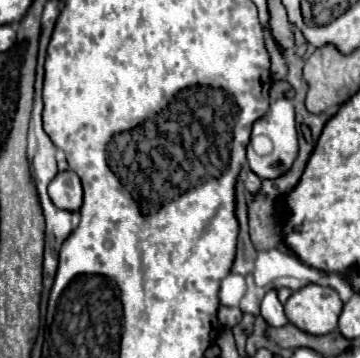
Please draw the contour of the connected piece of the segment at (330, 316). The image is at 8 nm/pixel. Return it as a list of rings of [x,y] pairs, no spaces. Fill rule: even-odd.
[[[307,284],[285,302],[285,316],[307,334],[329,334],[337,328],[343,302],[329,286]]]

